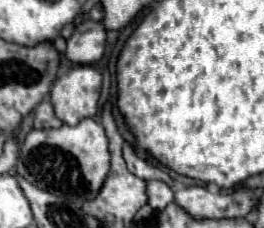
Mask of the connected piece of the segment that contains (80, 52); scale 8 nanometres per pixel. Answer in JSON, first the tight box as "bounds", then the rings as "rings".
{"bounds":[66,20,106,64],"rings":[[[84,20],[68,38],[66,58],[76,64],[94,64],[102,58],[106,46],[106,28],[102,22]]]}

